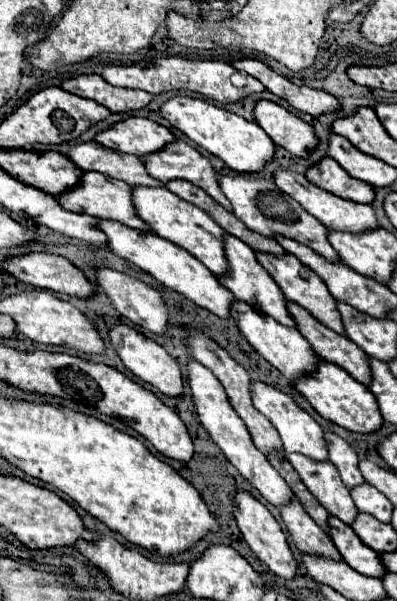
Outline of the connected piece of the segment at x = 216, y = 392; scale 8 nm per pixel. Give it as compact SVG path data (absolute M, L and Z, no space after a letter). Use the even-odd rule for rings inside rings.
M189 361L189 385L191 385L191 393L193 393L193 403L197 407L199 413L199 421L201 425L207 429L207 433L211 435L211 439L219 445L219 449L225 453L225 457L235 465L235 469L271 503L271 505L287 505L295 499L293 491L289 489L289 485L285 483L285 479L273 469L273 465L269 463L269 459L253 445L251 435L245 427L245 423L241 421L241 417L235 413L235 409L231 407L223 385L219 383L219 379L201 363L197 361Z

